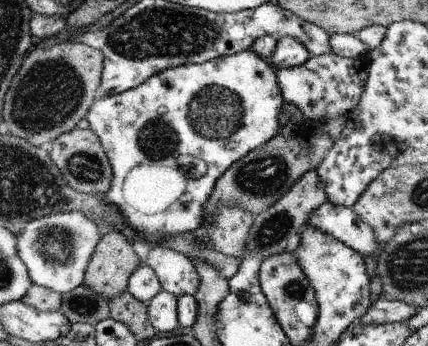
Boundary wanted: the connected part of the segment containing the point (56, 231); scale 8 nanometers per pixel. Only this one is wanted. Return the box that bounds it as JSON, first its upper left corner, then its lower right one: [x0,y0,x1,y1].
[17,211,103,294]

